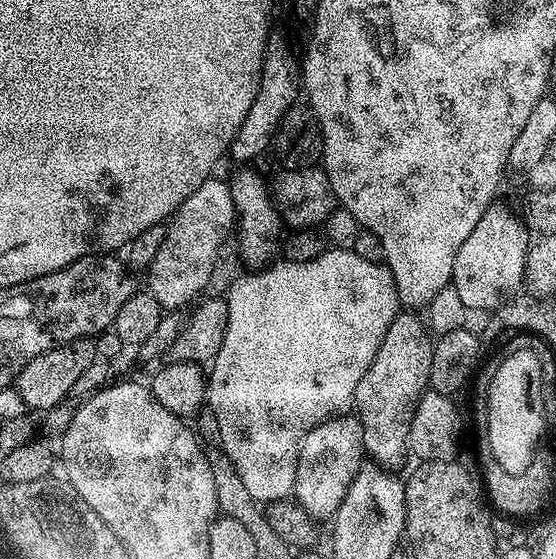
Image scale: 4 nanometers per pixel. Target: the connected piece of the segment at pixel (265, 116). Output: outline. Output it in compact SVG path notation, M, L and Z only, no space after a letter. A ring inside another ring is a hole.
M276 34L269 35L258 94L254 94L254 106L250 106L250 114L246 114L246 122L242 122L230 149L231 159L236 159L237 165L247 165L252 162L248 160L258 159L267 148L269 151L282 114L286 114L286 110L297 103L296 91L299 93L301 88L302 68L298 63L298 56L292 53L291 46L282 37Z

